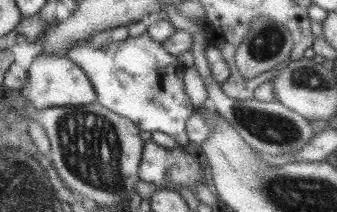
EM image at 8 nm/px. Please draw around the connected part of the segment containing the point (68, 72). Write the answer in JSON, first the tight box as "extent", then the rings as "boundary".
{"extent":[20,53,97,110],"boundary":[[[65,53],[37,55],[27,68],[27,74],[27,82],[20,89],[21,95],[26,97],[26,101],[30,101],[31,107],[36,110],[65,105],[86,105],[97,101],[94,86],[84,70]]]}

